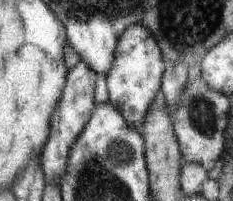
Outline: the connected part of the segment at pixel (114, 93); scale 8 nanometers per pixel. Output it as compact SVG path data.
M129 26L121 34L121 38L115 48L113 66L107 72L107 89L109 90L109 101L113 104L129 126L141 133L141 124L145 120L145 114L149 112L151 104L155 102L159 90L161 90L162 76L164 73L163 53L151 34L151 30L143 26Z

